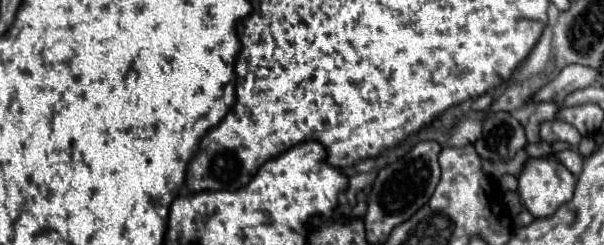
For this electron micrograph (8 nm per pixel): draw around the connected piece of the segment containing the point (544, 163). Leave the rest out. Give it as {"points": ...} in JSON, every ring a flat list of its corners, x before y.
{"points":[[549,157,529,159,519,175,519,195,525,209,535,217,551,217,573,197,575,177]]}

